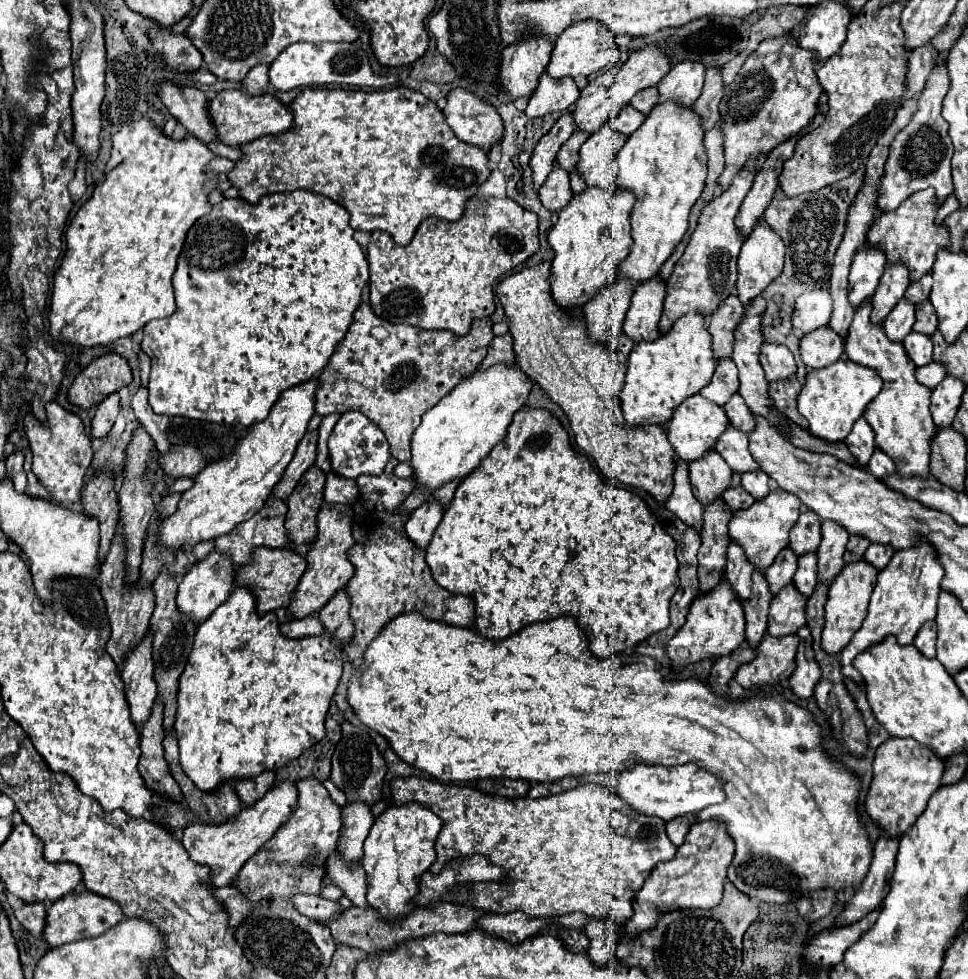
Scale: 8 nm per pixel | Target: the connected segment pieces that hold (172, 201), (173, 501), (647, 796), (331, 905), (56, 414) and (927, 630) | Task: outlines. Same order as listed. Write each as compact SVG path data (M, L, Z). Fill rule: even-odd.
M144 118L144 120L136 120L136 122L130 122L126 124L120 132L116 132L112 136L112 149L111 153L117 153L117 155L124 155L124 160L106 174L104 182L100 186L96 186L92 198L82 204L82 208L76 212L74 220L72 220L72 226L68 226L66 230L66 254L62 258L62 264L54 276L54 294L52 294L52 308L50 308L50 334L54 340L64 340L64 342L72 342L72 344L78 344L78 346L98 346L98 344L108 344L108 342L114 342L118 338L124 338L124 336L130 336L134 334L136 330L140 330L146 322L154 320L154 318L166 318L174 312L174 288L172 288L172 274L176 270L176 260L178 260L178 254L184 246L184 240L186 240L186 234L188 230L192 228L192 224L208 214L212 210L212 204L208 202L208 194L212 190L216 190L218 186L218 174L216 172L204 172L206 164L212 162L212 158L216 158L216 154L204 144L200 142L198 138L190 136L190 138L184 138L184 140L172 140L168 138L162 128L158 128L152 120Z
M170 494L170 496L162 496L160 498L160 502L156 504L156 510L160 510L162 514L166 512L166 514L172 514L172 512L176 512L176 508L178 508L178 502L180 502L180 494Z
M684 764L684 766L632 766L618 774L618 796L636 812L644 816L658 816L662 820L672 820L676 816L684 814L698 814L706 806L722 802L722 782L710 774L698 768L696 764Z
M310 894L292 896L292 904L300 914L304 914L308 918L316 918L316 920L328 920L328 918L336 916L338 912L342 912L338 902L324 900L320 896L310 896Z
M58 402L48 404L48 424L40 424L32 414L24 418L24 430L32 448L32 472L46 486L54 502L82 502L84 476L92 464L92 444L86 436L82 420L62 408Z
M930 620L920 628L920 632L914 638L914 646L926 656L934 658L936 656L936 622Z

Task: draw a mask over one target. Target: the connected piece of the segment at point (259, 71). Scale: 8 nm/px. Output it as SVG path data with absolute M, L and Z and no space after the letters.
M258 64L252 68L244 80L244 88L248 94L264 94L270 90L270 80L268 80L268 66Z

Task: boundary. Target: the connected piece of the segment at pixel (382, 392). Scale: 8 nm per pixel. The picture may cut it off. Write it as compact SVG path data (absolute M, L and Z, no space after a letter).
M362 302L354 312L354 320L344 340L338 344L336 352L320 374L322 386L316 392L316 412L320 416L332 412L344 414L346 410L364 412L386 434L390 454L400 462L410 460L410 436L420 426L422 414L440 402L440 398L450 394L450 390L454 390L466 376L476 372L494 338L492 326L494 324L490 318L476 320L466 336L454 336L448 330L420 330L406 324L390 324L376 316L368 302Z

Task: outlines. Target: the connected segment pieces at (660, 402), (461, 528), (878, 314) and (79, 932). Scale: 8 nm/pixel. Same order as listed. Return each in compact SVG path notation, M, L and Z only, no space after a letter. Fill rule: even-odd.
M688 312L682 316L674 326L666 332L660 334L656 340L644 344L636 344L628 356L628 370L626 370L626 380L622 388L622 412L626 422L632 424L664 424L670 420L672 410L682 404L688 396L700 392L712 378L716 368L716 360L712 360L712 334L708 332L708 318L698 314L698 312Z
M522 408L522 410L518 410L510 428L508 428L504 442L498 444L490 452L490 456L470 476L466 476L460 482L452 504L444 512L444 518L438 524L430 546L426 548L426 562L432 570L434 580L442 588L456 592L456 594L470 596L474 600L476 630L484 638L504 640L504 638L516 634L518 630L522 630L524 626L528 626L532 622L552 620L552 618L558 618L558 616L570 616L572 614L590 640L590 652L598 658L608 658L612 654L620 654L620 652L636 646L638 642L642 642L650 634L668 628L668 624L670 624L668 606L670 606L670 598L674 596L674 592L678 588L676 542L672 540L672 536L664 530L664 526L650 512L650 508L646 506L646 502L640 496L636 496L628 490L622 490L622 488L608 486L602 480L602 476L596 472L592 462L582 452L576 452L572 448L568 432L560 424L560 420L556 420L556 416L552 416L552 412L548 412L544 408Z
M902 262L888 264L884 270L884 276L872 296L872 322L882 322L888 312L896 306L896 300L900 300L910 284L910 272L908 266Z
M80 892L80 894L68 894L60 900L56 900L50 908L48 908L48 916L46 916L46 928L44 928L44 940L56 948L62 946L66 942L74 942L80 938L92 938L92 936L100 936L106 930L110 930L114 924L118 924L124 918L124 912L118 908L118 904L114 900L108 900L100 894L94 892Z

